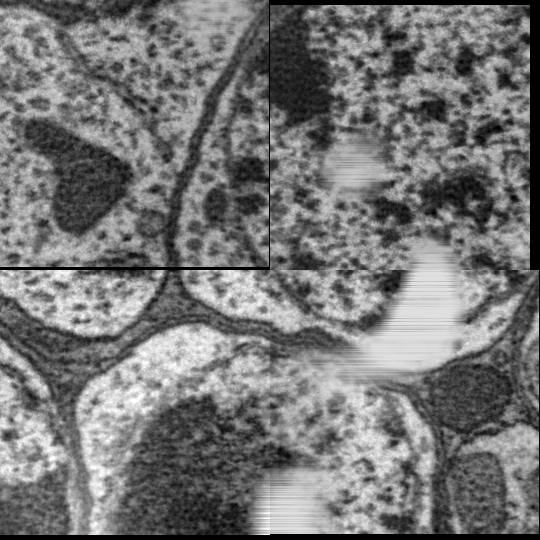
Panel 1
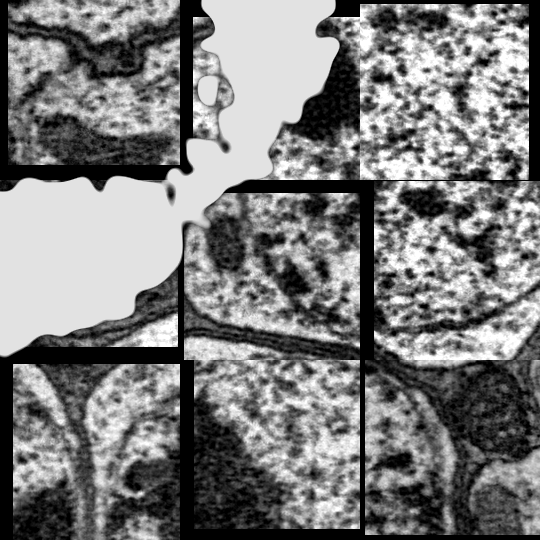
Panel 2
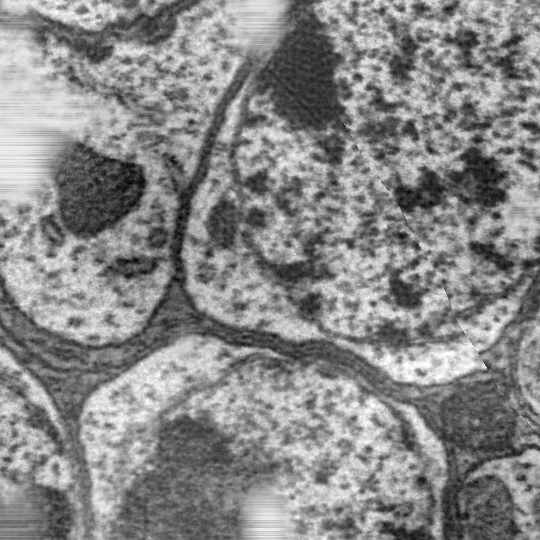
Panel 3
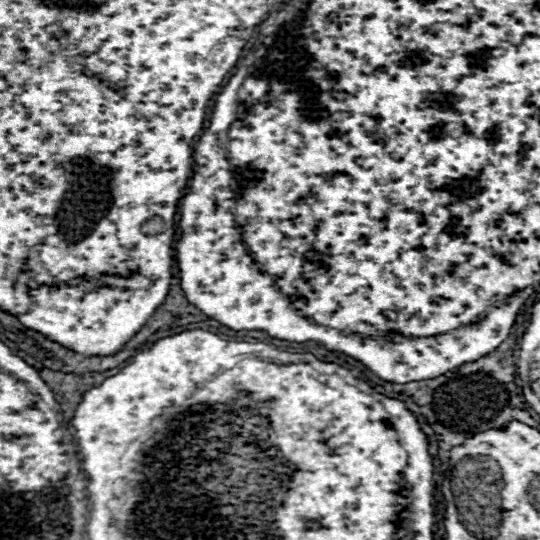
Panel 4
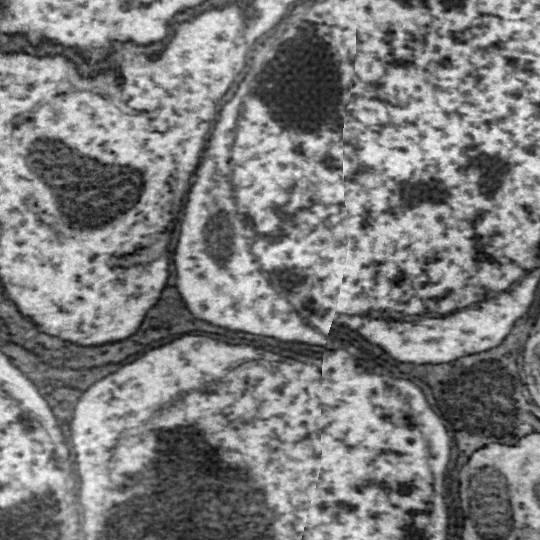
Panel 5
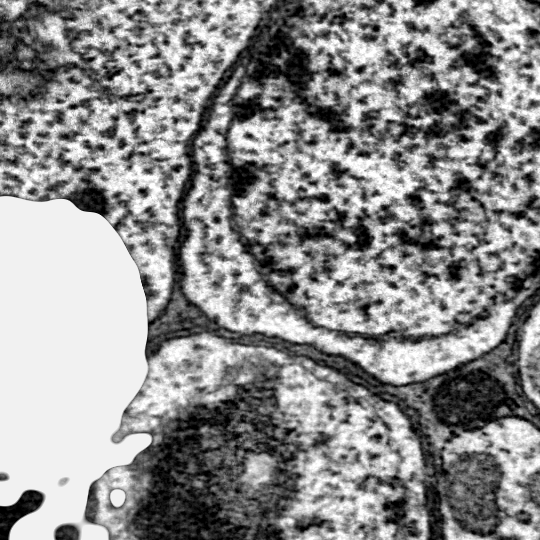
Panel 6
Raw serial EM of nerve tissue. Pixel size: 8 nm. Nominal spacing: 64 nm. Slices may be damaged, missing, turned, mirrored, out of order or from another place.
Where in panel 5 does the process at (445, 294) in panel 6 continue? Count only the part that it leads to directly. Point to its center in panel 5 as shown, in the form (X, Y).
(407, 135)

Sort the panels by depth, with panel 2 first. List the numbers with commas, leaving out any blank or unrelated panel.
2, 5, 3, 1, 4, 6

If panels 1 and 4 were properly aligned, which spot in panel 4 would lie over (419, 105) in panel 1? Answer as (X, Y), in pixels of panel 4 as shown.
(429, 101)

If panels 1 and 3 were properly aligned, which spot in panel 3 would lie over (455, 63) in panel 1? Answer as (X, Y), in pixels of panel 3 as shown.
(460, 51)

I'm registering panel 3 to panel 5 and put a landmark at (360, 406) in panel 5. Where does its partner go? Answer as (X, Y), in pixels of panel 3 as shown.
(364, 427)

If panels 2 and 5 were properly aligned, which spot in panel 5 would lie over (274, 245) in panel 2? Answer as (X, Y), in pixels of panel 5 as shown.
(269, 245)

